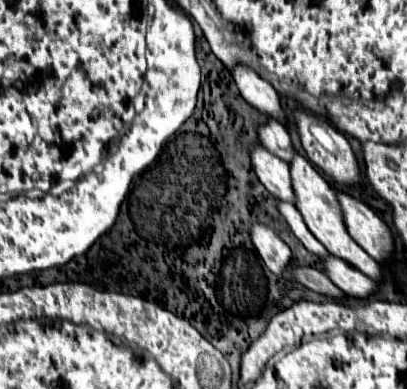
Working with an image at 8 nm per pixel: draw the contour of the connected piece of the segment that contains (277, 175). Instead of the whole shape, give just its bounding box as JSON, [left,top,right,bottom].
[251,145,295,203]

